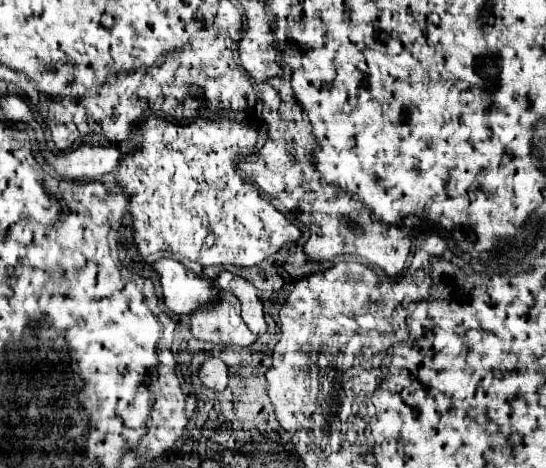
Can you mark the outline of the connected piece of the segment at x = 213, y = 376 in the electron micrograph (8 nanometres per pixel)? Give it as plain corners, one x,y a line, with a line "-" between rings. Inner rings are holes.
211,356
198,371
198,378
209,389
223,391
227,387
227,366
220,357

